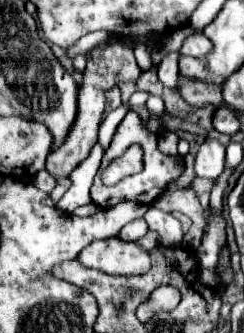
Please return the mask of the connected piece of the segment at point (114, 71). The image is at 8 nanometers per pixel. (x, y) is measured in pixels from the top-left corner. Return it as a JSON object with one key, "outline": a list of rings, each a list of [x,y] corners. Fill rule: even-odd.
{"outline":[[[105,44],[105,46],[97,46],[89,52],[87,68],[83,72],[83,86],[79,90],[79,112],[77,112],[73,130],[69,132],[61,150],[55,150],[53,154],[47,156],[45,166],[47,166],[47,172],[55,180],[67,178],[89,156],[91,148],[95,146],[99,122],[101,122],[103,110],[105,110],[105,92],[115,88],[119,82],[135,82],[139,76],[141,76],[141,68],[135,62],[133,50],[125,44]]]}

